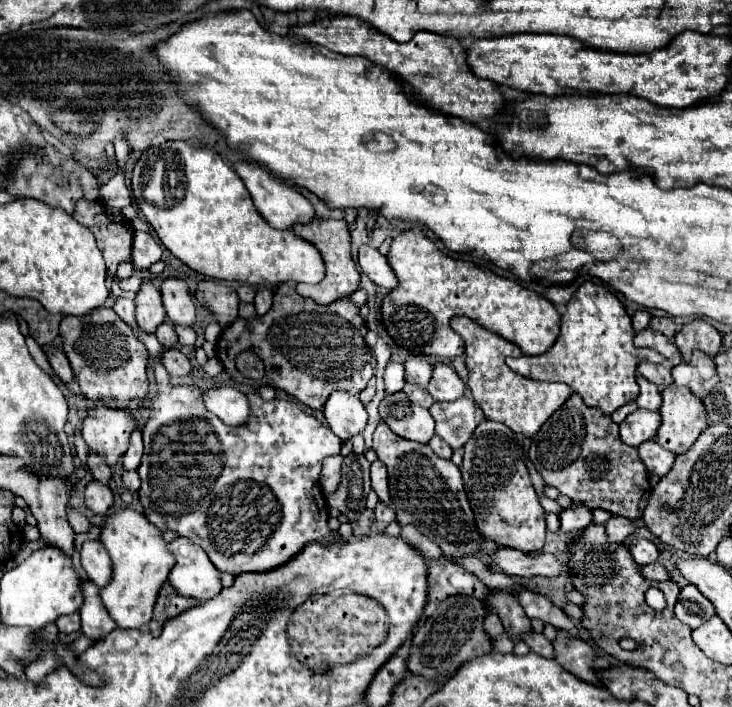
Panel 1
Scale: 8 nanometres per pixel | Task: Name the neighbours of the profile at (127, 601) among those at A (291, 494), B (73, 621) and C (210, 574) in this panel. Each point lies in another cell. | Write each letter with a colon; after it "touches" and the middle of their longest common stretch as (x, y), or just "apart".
A: touches (150, 522)
B: apart
C: touches (175, 560)

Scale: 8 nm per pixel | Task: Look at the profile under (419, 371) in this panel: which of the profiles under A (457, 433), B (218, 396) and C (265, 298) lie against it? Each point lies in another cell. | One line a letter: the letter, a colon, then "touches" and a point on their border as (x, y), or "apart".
A: apart
B: apart
C: apart

